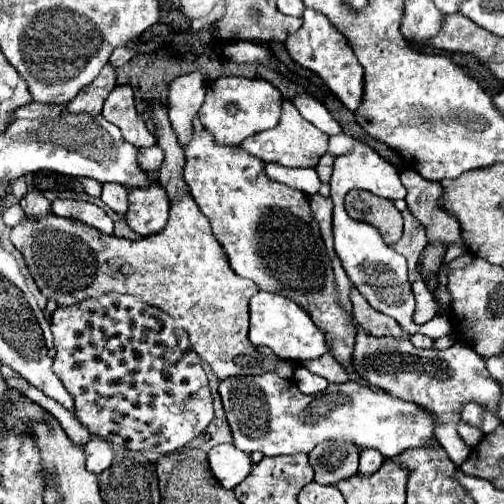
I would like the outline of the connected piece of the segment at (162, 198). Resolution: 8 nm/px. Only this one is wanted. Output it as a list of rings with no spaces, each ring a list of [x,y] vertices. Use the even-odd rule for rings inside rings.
[[[155,184],[151,190],[129,190],[127,224],[139,236],[159,234],[169,220],[169,198],[165,190]]]

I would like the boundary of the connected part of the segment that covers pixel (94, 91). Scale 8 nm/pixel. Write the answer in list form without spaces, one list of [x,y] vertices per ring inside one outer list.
[[[107,64],[99,76],[87,84],[69,104],[67,104],[67,112],[69,114],[89,114],[89,116],[97,116],[101,114],[101,106],[105,102],[105,98],[109,96],[109,92],[115,88],[115,70],[111,68],[111,64]]]

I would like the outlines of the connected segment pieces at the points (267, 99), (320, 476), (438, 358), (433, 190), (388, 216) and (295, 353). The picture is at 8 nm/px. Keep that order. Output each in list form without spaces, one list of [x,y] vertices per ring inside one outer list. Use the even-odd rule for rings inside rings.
[[[225,76],[209,84],[205,102],[199,110],[199,120],[219,146],[237,146],[251,134],[275,128],[279,124],[281,104],[281,92],[267,80]]]
[[[323,442],[309,452],[309,464],[315,470],[315,482],[335,486],[357,474],[359,452],[349,442]]]
[[[361,330],[357,334],[353,356],[353,370],[369,386],[381,388],[405,402],[415,402],[419,408],[427,410],[433,416],[435,438],[441,442],[441,446],[457,466],[469,456],[469,448],[457,434],[457,420],[461,418],[463,406],[467,402],[475,402],[493,414],[497,414],[499,410],[499,382],[491,380],[485,368],[485,360],[465,344],[453,344],[447,350],[421,350],[415,348],[407,338],[375,338]]]
[[[403,170],[399,174],[403,186],[407,188],[407,208],[417,218],[417,222],[427,230],[427,242],[441,242],[447,248],[461,238],[459,224],[447,212],[437,206],[441,196],[441,184],[425,180],[415,170]]]
[[[351,190],[345,196],[345,210],[353,220],[375,226],[387,244],[395,244],[403,234],[403,218],[387,198],[365,190]]]
[[[257,292],[249,302],[249,314],[251,314],[251,326],[249,326],[249,340],[251,344],[263,344],[271,348],[279,358],[285,360],[311,360],[319,358],[323,352],[327,352],[325,336],[321,330],[315,328],[311,320],[305,320],[305,310],[297,306],[293,300],[271,294],[271,292]]]

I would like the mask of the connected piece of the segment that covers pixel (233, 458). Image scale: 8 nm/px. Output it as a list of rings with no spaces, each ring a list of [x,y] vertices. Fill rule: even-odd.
[[[219,444],[209,450],[209,466],[219,484],[227,490],[235,488],[251,472],[251,456],[237,450],[233,444]]]

